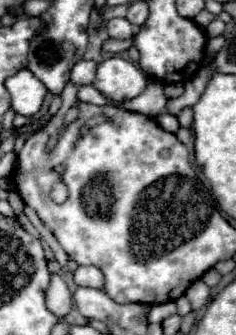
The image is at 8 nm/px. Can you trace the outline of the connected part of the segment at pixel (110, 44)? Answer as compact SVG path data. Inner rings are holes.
M108 38L108 40L104 42L104 48L102 48L102 50L116 54L116 52L128 50L132 44L134 44L134 38L126 38L126 40L112 40L112 38Z

